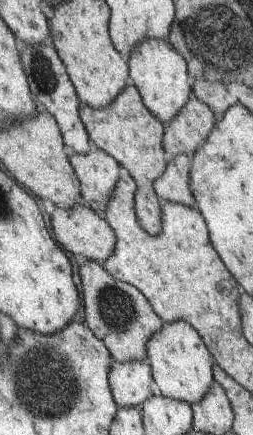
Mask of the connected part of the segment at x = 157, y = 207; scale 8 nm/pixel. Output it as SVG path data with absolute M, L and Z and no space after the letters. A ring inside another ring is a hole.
M130 82L121 94L103 108L81 104L81 118L92 143L106 150L126 168L136 180L135 212L138 223L150 235L157 236L163 230L163 200L154 187L155 181L164 175L168 162L164 139L166 124L162 123L147 107L137 86Z

